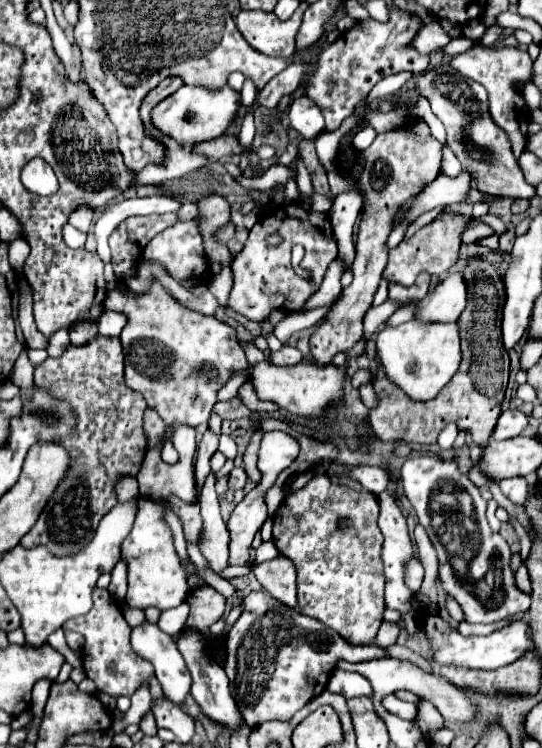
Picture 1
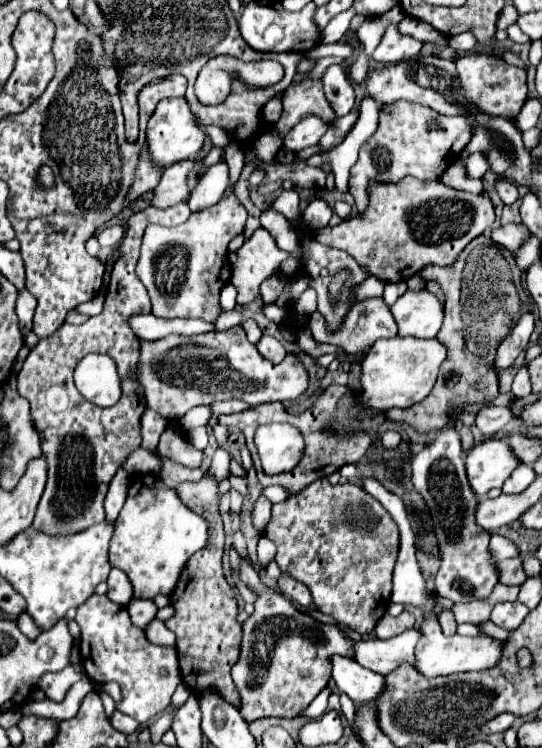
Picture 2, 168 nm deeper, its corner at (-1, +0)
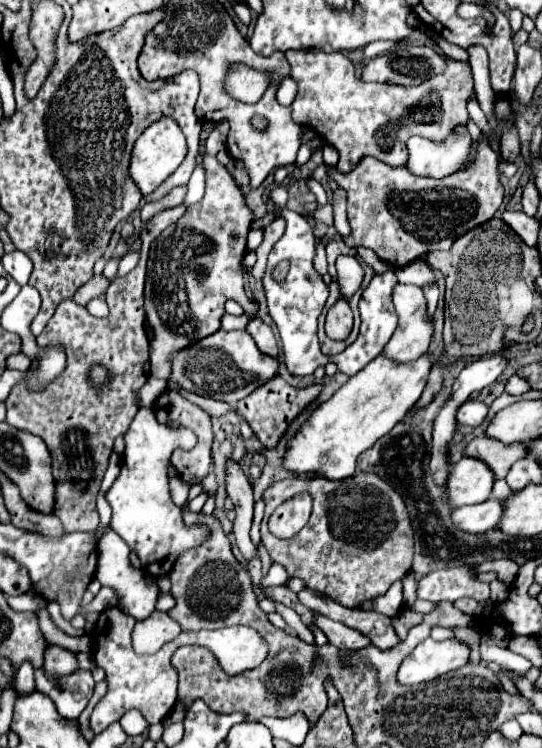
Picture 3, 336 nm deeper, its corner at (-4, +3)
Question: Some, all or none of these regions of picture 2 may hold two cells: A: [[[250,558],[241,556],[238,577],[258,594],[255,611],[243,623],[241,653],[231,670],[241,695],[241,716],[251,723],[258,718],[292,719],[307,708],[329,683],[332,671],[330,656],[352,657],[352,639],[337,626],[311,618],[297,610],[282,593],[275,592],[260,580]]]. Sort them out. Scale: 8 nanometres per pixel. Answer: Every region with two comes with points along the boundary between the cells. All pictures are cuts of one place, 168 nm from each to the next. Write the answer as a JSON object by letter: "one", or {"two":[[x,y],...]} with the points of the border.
{"A":"one"}

